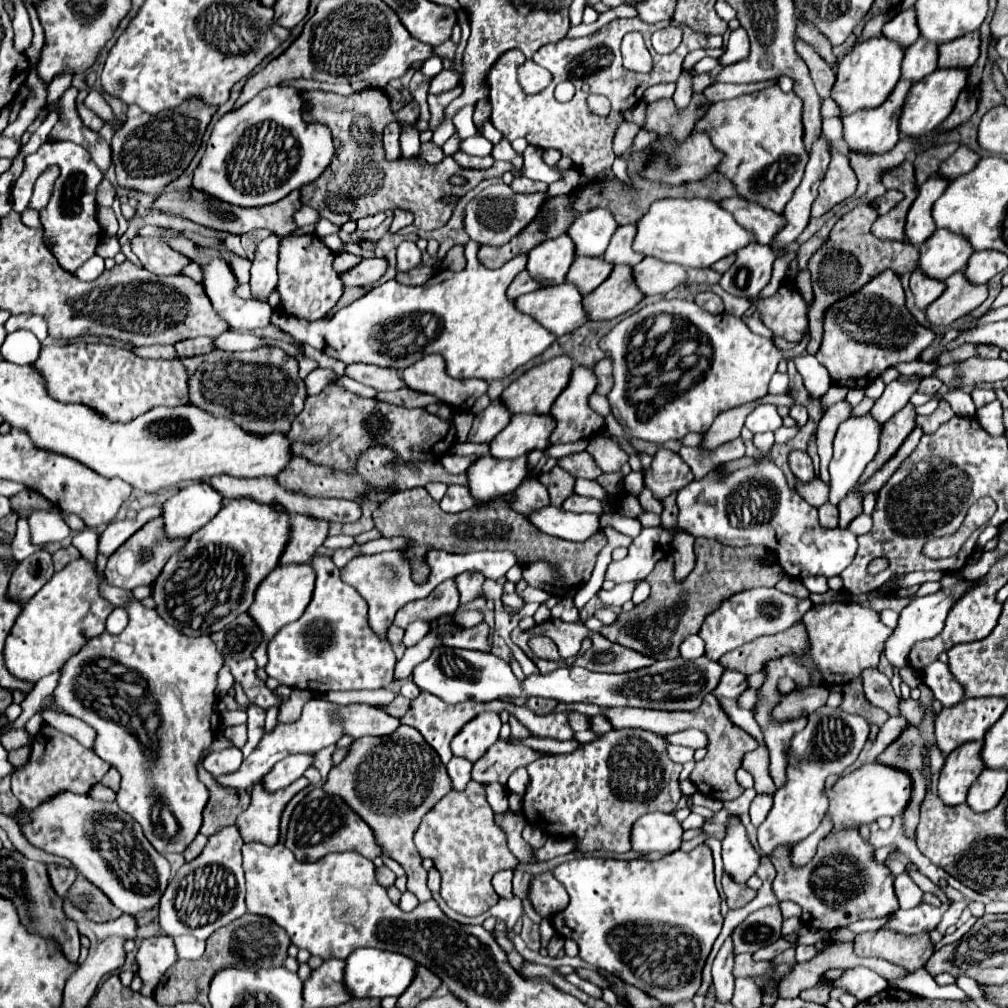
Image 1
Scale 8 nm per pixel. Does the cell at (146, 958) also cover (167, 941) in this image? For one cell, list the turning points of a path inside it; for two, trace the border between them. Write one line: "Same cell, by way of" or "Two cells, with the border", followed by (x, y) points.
Same cell, by way of (158, 949)

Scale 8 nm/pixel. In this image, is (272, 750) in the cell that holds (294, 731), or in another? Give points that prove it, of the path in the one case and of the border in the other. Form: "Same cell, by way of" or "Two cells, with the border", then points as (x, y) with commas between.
Same cell, by way of (281, 739)

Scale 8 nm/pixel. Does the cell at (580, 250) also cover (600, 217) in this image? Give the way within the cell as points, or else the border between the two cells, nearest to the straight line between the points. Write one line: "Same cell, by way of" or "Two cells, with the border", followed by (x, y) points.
Same cell, by way of (588, 234)

